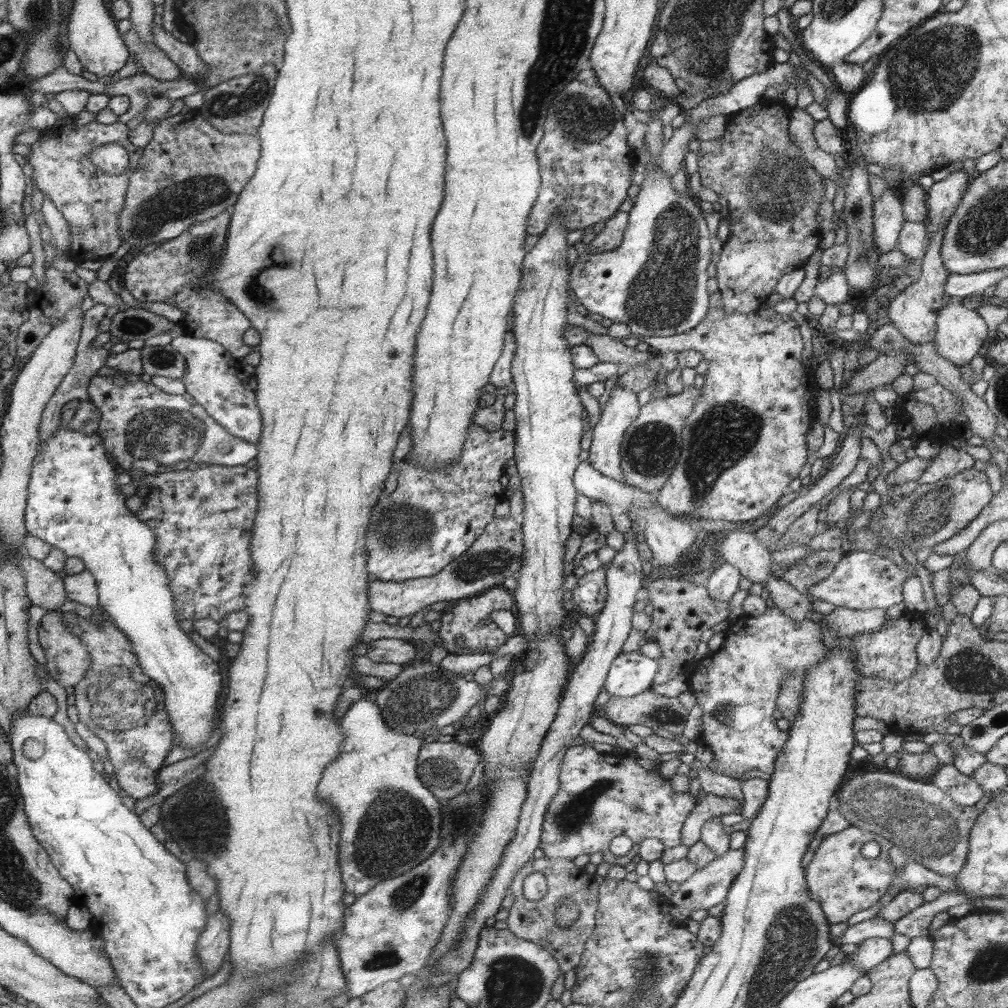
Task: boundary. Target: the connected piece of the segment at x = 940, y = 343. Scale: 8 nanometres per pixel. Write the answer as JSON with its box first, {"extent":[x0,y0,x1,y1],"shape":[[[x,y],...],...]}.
{"extent":[933,297,989,366],"shape":[[[952,297],[948,305],[937,316],[936,336],[933,343],[939,356],[956,366],[968,366],[972,358],[981,353],[989,342],[988,326],[975,308],[959,297]]]}

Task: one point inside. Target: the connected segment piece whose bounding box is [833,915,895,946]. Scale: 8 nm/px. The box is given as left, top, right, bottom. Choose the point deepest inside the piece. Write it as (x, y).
(876, 927)

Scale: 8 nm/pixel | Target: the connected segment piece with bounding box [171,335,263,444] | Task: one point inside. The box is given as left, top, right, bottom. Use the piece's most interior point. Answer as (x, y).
(210, 377)

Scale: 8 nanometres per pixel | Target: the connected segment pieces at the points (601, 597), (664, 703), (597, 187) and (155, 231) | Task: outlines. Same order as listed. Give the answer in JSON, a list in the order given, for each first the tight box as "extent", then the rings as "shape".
[{"extent":[570,567,606,618],"shape":[[[603,567],[594,572],[587,572],[570,592],[572,602],[578,604],[577,612],[593,618],[604,608],[606,597],[606,570]]]},{"extent":[601,690,689,735],"shape":[[[650,690],[634,697],[610,697],[601,714],[623,729],[642,725],[651,729],[660,727],[680,735],[684,732],[689,711],[678,698],[660,696]]]},{"extent":[527,67,632,236],"shape":[[[591,67],[579,73],[574,81],[567,84],[555,95],[547,113],[544,142],[540,141],[540,166],[544,166],[544,194],[532,210],[532,218],[527,221],[527,234],[542,236],[552,226],[552,218],[560,217],[569,230],[584,230],[589,226],[600,226],[600,222],[614,217],[616,208],[628,198],[626,192],[632,186],[632,158],[630,146],[626,144],[626,128],[622,122],[622,114],[612,105],[610,95],[599,85],[598,75]]]},{"extent":[119,110,261,248],"shape":[[[186,110],[164,117],[153,128],[152,140],[143,148],[142,160],[130,178],[126,206],[119,218],[121,238],[131,248],[180,237],[195,222],[208,221],[234,207],[238,195],[257,171],[261,140],[257,134],[224,134],[197,110]]]}]

